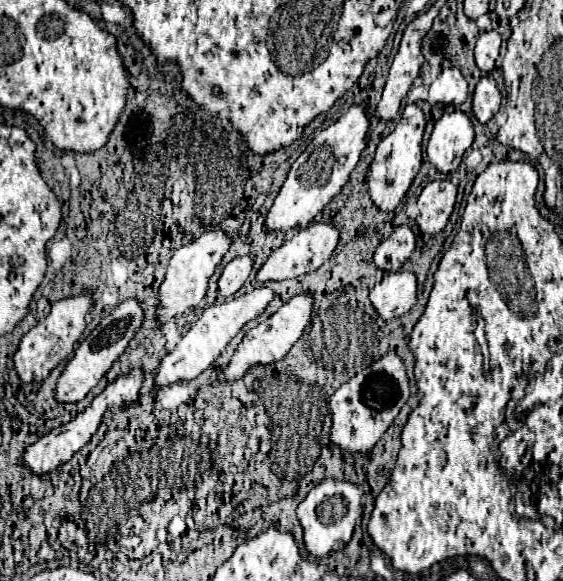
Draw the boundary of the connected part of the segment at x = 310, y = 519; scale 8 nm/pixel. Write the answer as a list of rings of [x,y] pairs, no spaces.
[[[324,478],[308,492],[308,496],[298,506],[296,512],[304,528],[306,548],[312,556],[326,556],[330,552],[342,550],[350,542],[354,526],[362,512],[362,496],[364,492],[358,484],[346,480],[334,480],[334,478]]]

